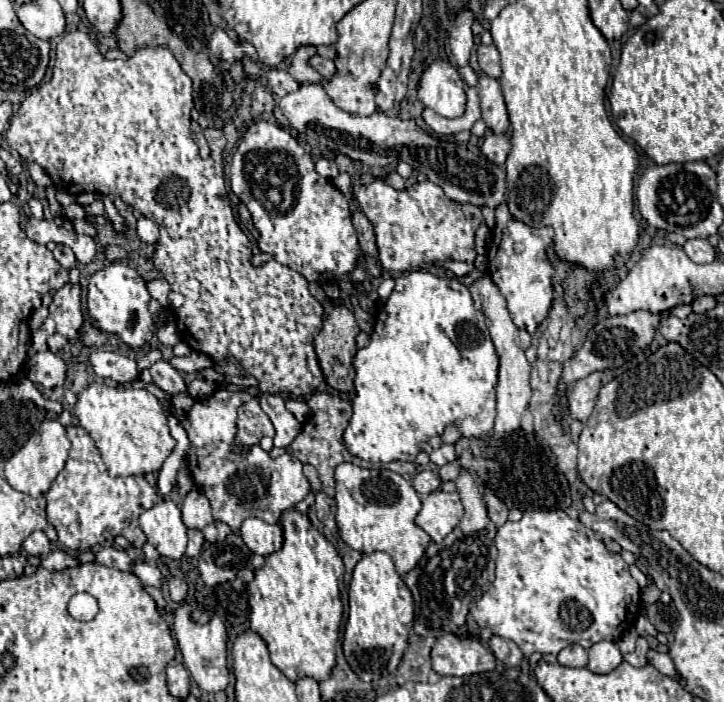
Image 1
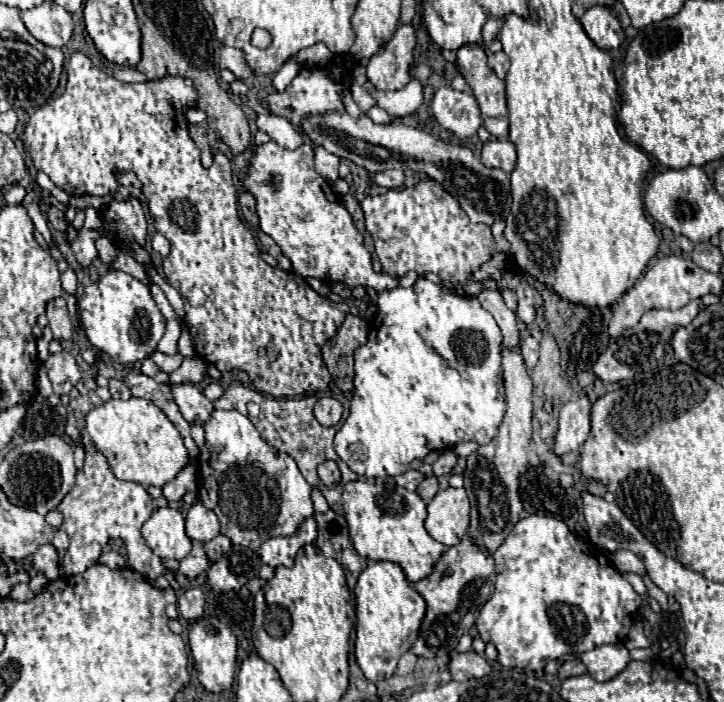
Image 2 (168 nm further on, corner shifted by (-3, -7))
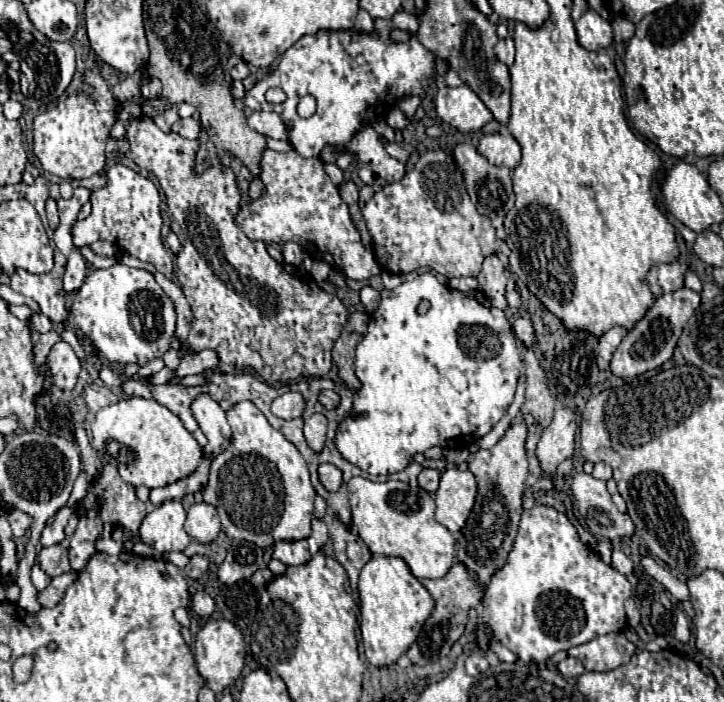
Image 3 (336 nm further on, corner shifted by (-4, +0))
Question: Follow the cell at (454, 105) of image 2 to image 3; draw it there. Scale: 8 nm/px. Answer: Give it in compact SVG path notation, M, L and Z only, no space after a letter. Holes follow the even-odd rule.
M469 85L439 89L435 95L435 109L445 123L459 129L461 133L479 131L493 119L491 111L471 91Z

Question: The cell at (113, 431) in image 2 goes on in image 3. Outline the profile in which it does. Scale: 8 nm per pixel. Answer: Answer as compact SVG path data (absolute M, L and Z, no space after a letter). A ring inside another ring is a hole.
M123 397L117 403L97 411L91 425L91 445L99 451L105 463L117 465L123 481L133 485L165 487L195 471L203 451L193 435L183 427L181 419L155 399Z

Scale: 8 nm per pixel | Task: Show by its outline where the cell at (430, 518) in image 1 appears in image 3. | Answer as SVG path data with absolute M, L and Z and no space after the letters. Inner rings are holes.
M457 467L447 469L435 493L435 521L445 525L451 533L457 533L473 509L475 495L477 483L471 471L459 471Z

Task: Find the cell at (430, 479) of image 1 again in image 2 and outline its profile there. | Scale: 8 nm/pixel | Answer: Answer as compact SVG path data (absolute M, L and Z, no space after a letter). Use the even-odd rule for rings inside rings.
M434 476L424 478L424 480L420 482L420 486L418 486L418 494L422 496L424 502L430 502L430 500L436 496L436 492L438 492L438 480L436 480Z

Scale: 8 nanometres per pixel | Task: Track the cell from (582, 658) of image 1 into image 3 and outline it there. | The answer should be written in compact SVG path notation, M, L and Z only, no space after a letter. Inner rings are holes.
M567 657L567 659L561 661L557 667L559 667L561 675L567 677L567 679L575 679L575 677L579 677L581 673L585 673L583 663L581 663L579 659L575 659L575 657Z

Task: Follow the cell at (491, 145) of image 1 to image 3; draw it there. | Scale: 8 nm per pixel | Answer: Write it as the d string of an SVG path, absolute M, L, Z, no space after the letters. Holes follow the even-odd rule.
M501 125L499 130L483 135L483 139L477 145L477 151L493 165L503 165L509 169L515 169L521 161L521 147L511 137L506 125Z

